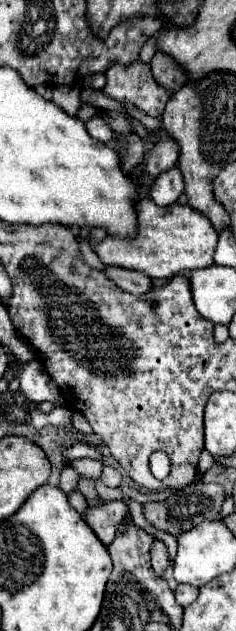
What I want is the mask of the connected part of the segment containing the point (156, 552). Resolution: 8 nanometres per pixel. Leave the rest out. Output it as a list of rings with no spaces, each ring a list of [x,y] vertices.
[[[153,540],[151,546],[151,566],[157,572],[157,576],[161,576],[165,572],[165,568],[169,566],[169,556],[167,556],[167,548],[161,540]]]

